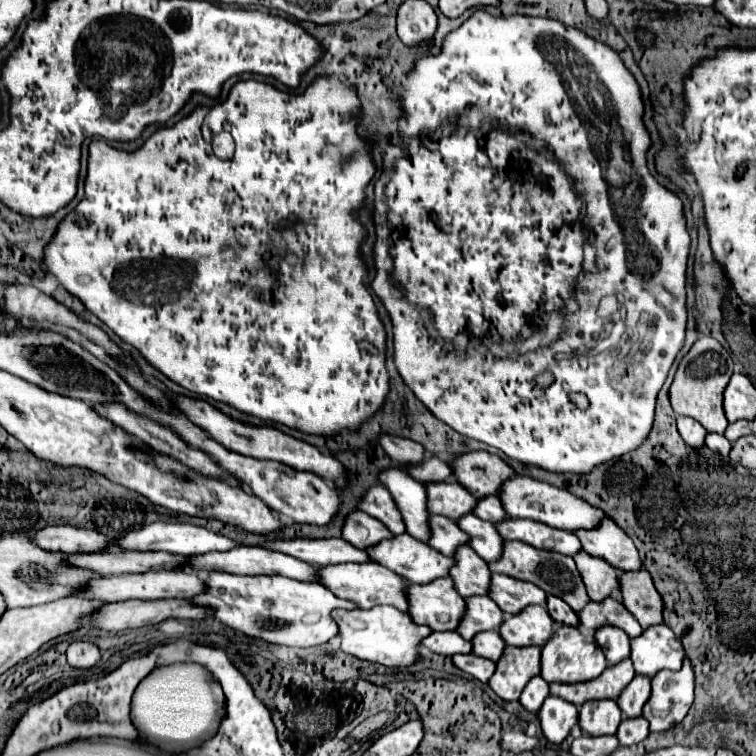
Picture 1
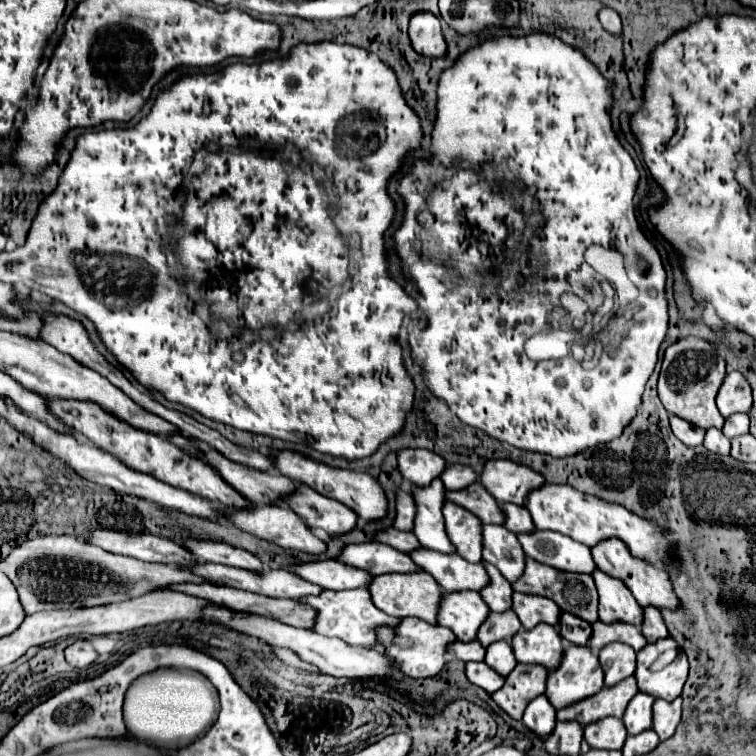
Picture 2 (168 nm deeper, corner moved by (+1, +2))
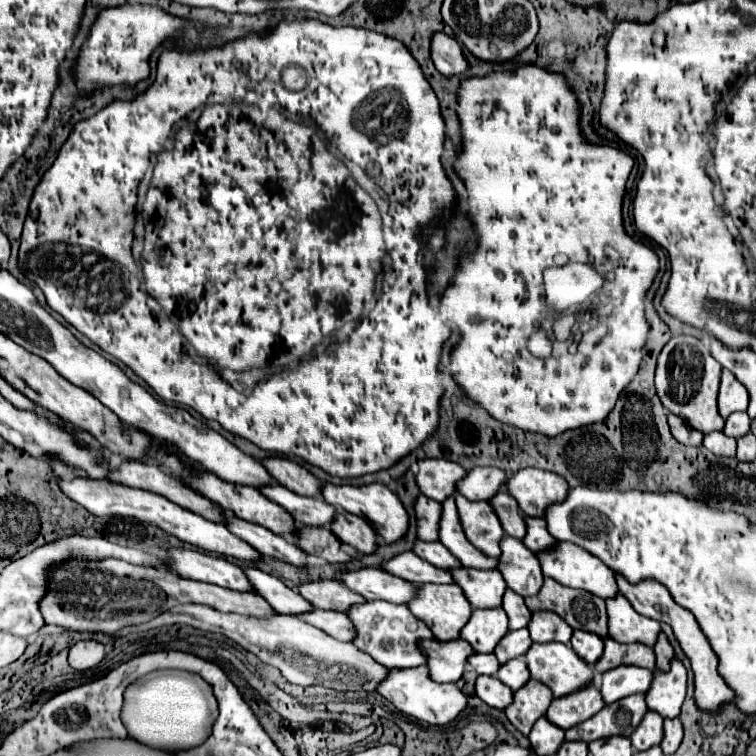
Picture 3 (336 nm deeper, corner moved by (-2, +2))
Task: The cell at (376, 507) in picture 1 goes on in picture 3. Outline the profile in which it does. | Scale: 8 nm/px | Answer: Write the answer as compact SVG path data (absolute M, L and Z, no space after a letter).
M423 494L415 502L417 512L417 534L425 542L437 542L437 522L441 518L441 504L425 498Z

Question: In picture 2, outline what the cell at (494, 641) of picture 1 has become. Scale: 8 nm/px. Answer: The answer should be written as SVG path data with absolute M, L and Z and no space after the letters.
M494 642L494 646L488 646L484 662L502 676L506 676L516 666L516 658L508 642Z

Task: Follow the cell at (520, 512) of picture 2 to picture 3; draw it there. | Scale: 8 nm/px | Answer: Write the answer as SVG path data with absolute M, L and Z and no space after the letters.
M525 518L527 522L527 536L523 538L523 544L539 554L539 552L545 552L545 550L551 550L553 546L557 546L557 540L547 532L547 522L543 518Z

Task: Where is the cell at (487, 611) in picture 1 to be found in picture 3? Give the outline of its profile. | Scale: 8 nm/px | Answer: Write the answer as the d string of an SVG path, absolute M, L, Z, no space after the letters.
M523 628L523 630L513 630L513 632L507 632L507 636L497 644L495 648L495 656L501 664L513 660L513 658L521 658L523 654L527 654L529 646L533 644L533 640L529 638L529 630Z

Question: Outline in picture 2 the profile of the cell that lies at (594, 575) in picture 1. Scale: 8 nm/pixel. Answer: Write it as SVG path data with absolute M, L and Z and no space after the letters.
M594 570L592 574L596 582L596 590L600 596L598 614L602 622L630 622L634 626L642 624L642 608L634 602L634 596L630 590L626 590L624 582L618 582L618 578L610 578L608 574L602 574L602 570Z

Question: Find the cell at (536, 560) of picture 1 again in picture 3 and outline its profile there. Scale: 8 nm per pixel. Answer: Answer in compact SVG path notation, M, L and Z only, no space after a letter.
M545 578L543 588L537 596L525 598L531 612L549 610L561 616L573 630L597 634L599 638L609 636L607 632L607 610L601 598L587 594L585 590L565 588L551 578Z

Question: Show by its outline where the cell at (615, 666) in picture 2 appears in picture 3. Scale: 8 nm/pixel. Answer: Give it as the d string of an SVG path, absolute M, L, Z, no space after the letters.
M619 666L603 674L601 696L605 704L613 704L633 694L647 694L653 682L653 672L639 666Z

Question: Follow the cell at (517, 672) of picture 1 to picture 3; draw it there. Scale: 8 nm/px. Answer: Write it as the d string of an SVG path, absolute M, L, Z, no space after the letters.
M531 678L527 682L527 686L523 686L521 690L515 692L513 702L505 708L505 714L509 718L509 722L523 734L529 736L529 730L533 728L533 724L545 716L545 710L549 708L553 700L553 694L547 686L543 686L541 682L537 682L535 678Z

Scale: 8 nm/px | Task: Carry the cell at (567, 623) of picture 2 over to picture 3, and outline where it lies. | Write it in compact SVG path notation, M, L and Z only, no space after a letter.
M575 630L573 638L571 638L571 646L581 660L585 660L587 664L593 664L593 662L597 662L597 658L601 658L603 640L597 638L597 634Z

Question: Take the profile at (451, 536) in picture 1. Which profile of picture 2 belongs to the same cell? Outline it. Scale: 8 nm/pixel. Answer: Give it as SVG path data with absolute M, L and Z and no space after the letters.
M446 502L442 508L446 532L456 552L468 562L482 560L482 522L458 504Z

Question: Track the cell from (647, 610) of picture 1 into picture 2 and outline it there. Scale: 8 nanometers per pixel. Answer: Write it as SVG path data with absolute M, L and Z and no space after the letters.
M654 606L644 610L644 622L642 622L640 630L642 630L642 634L646 636L648 642L656 642L658 638L668 636L668 628L662 620L662 614L660 614L660 610L654 610Z

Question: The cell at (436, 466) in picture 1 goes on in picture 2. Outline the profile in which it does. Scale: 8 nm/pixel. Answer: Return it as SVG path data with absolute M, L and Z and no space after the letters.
M448 464L446 470L442 470L440 474L440 480L448 490L462 490L468 484L472 484L476 478L478 474L470 466L462 466L462 464Z

